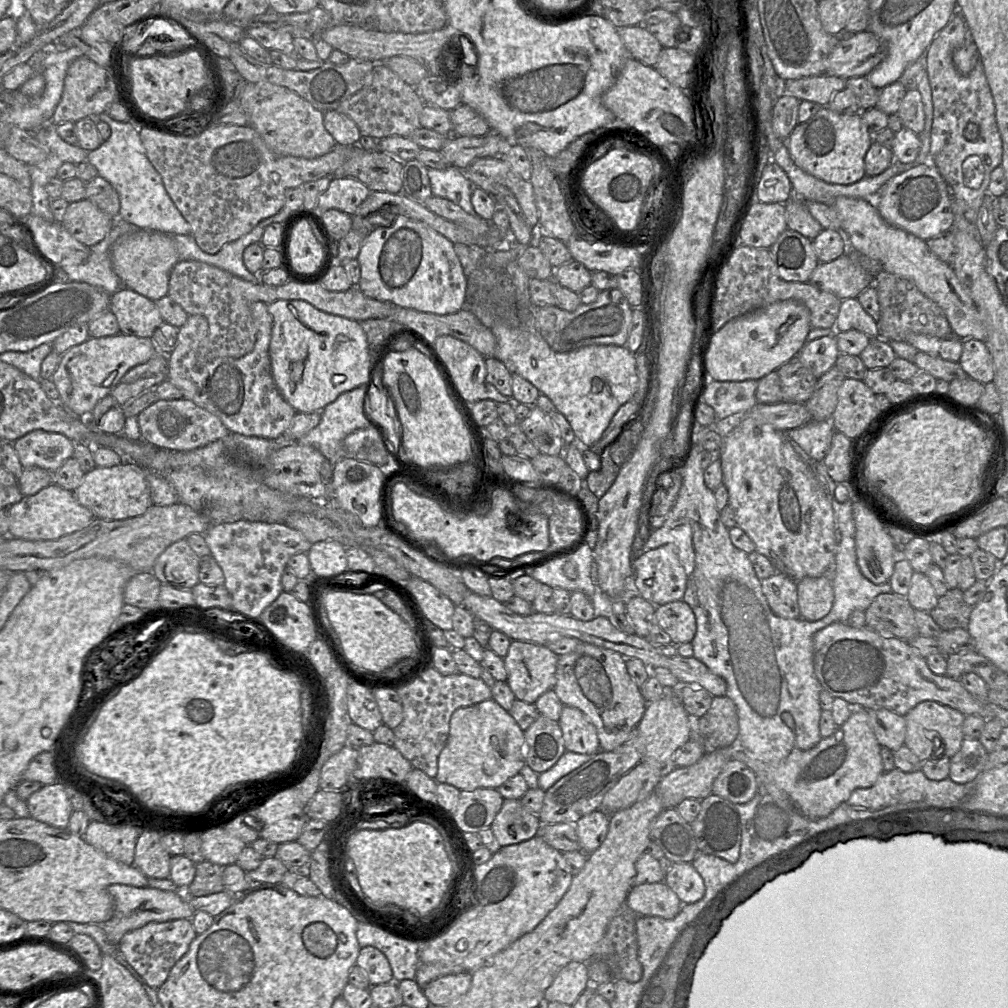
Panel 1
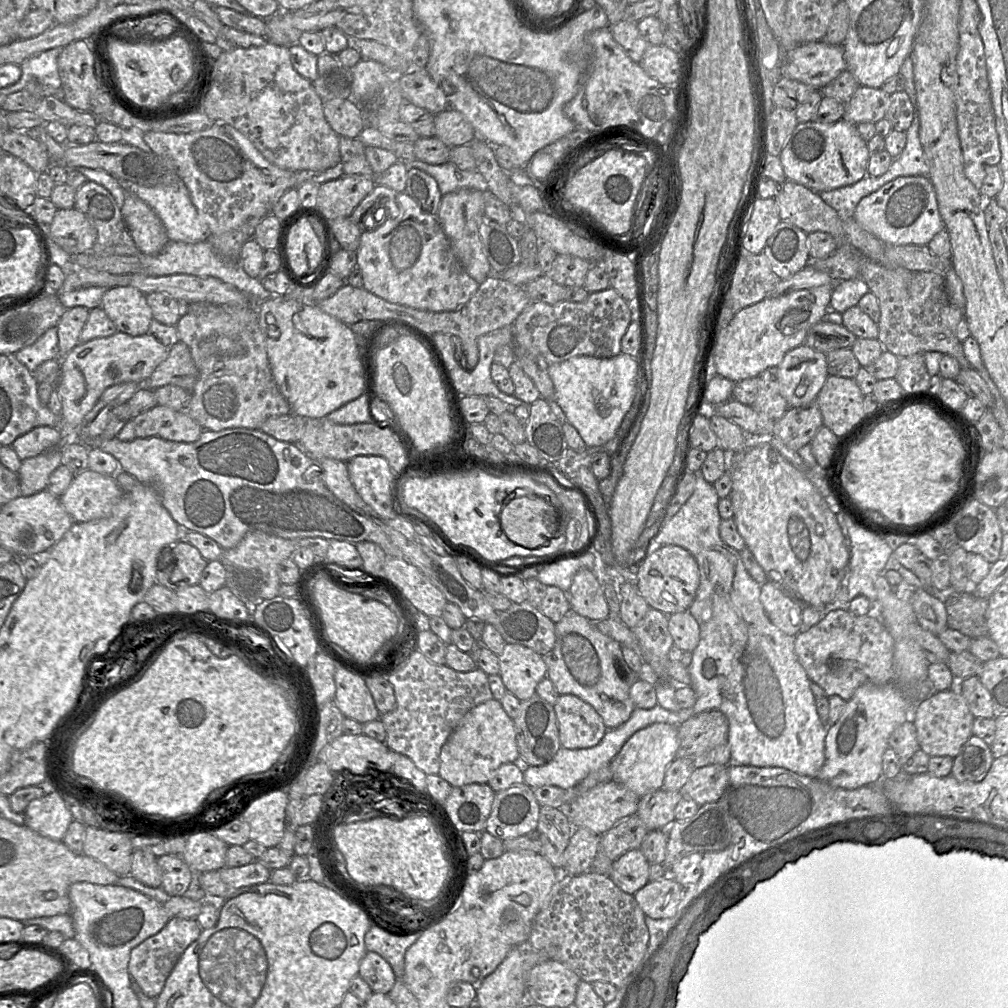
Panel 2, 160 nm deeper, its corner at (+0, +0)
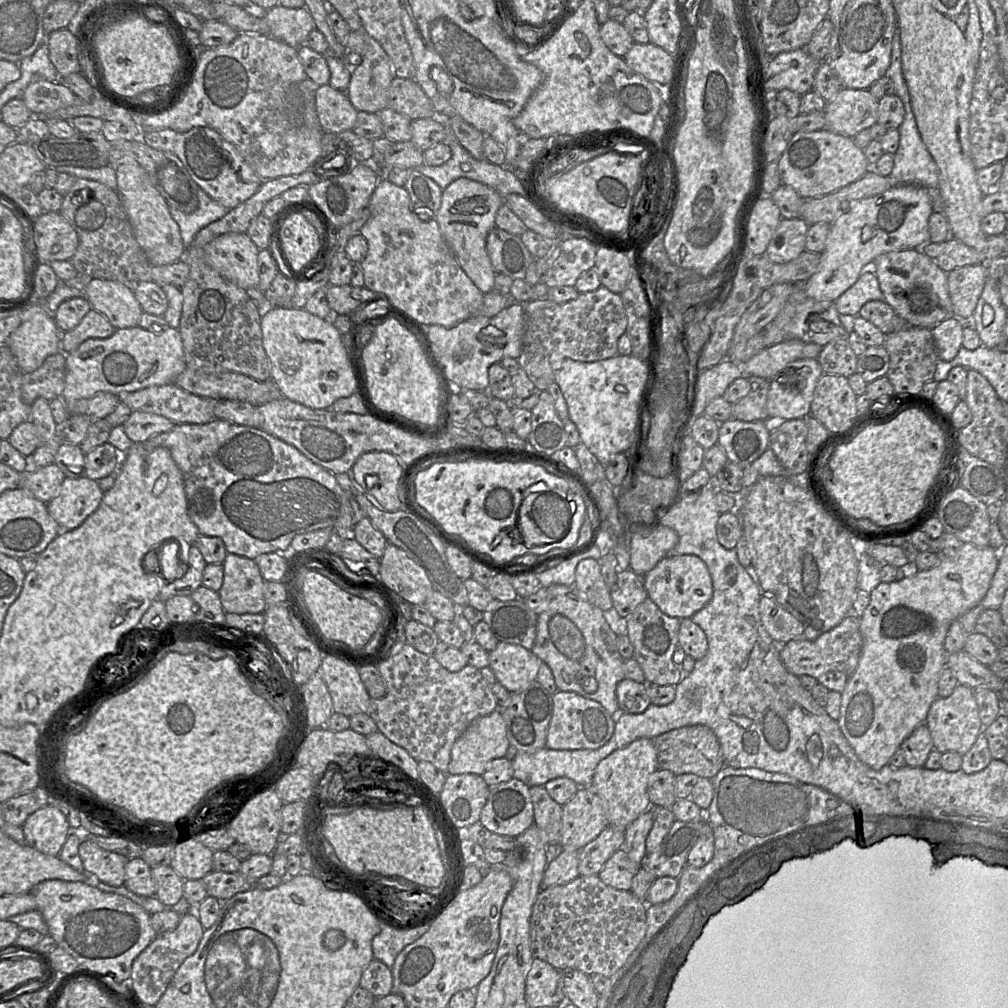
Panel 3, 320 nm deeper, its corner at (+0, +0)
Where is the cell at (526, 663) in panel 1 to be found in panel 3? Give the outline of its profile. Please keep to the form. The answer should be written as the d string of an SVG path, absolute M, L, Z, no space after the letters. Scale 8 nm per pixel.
M502 641L489 652L489 667L510 693L524 690L535 681L541 662L531 650Z

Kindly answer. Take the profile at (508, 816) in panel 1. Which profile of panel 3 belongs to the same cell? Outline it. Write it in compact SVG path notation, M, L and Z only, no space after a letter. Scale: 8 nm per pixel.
M514 777L490 786L479 822L496 834L517 837L534 824L530 788Z

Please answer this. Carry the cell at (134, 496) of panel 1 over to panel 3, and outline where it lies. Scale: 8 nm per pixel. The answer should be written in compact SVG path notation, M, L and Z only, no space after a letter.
M66 477L47 509L61 531L79 527L99 507L104 492L98 482L87 478Z

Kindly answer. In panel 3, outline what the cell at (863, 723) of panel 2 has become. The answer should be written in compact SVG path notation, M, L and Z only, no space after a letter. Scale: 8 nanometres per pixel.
M963 543L954 557L941 559L937 566L900 581L880 582L870 592L870 603L860 619L862 650L859 662L841 693L837 722L858 758L873 770L887 765L901 743L925 722L931 704L939 697L938 682L949 655L944 648L949 627L985 597L998 560L999 551L991 546Z

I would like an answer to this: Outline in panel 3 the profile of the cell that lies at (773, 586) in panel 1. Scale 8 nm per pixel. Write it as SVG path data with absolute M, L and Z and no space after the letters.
M762 595L759 603L762 624L779 645L804 638L804 624L784 609L774 598Z

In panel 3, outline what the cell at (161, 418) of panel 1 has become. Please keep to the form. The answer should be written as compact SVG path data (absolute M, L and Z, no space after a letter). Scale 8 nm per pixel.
M132 411L122 425L134 444L144 443L151 436L168 432L175 427L175 423L163 416L141 411Z

